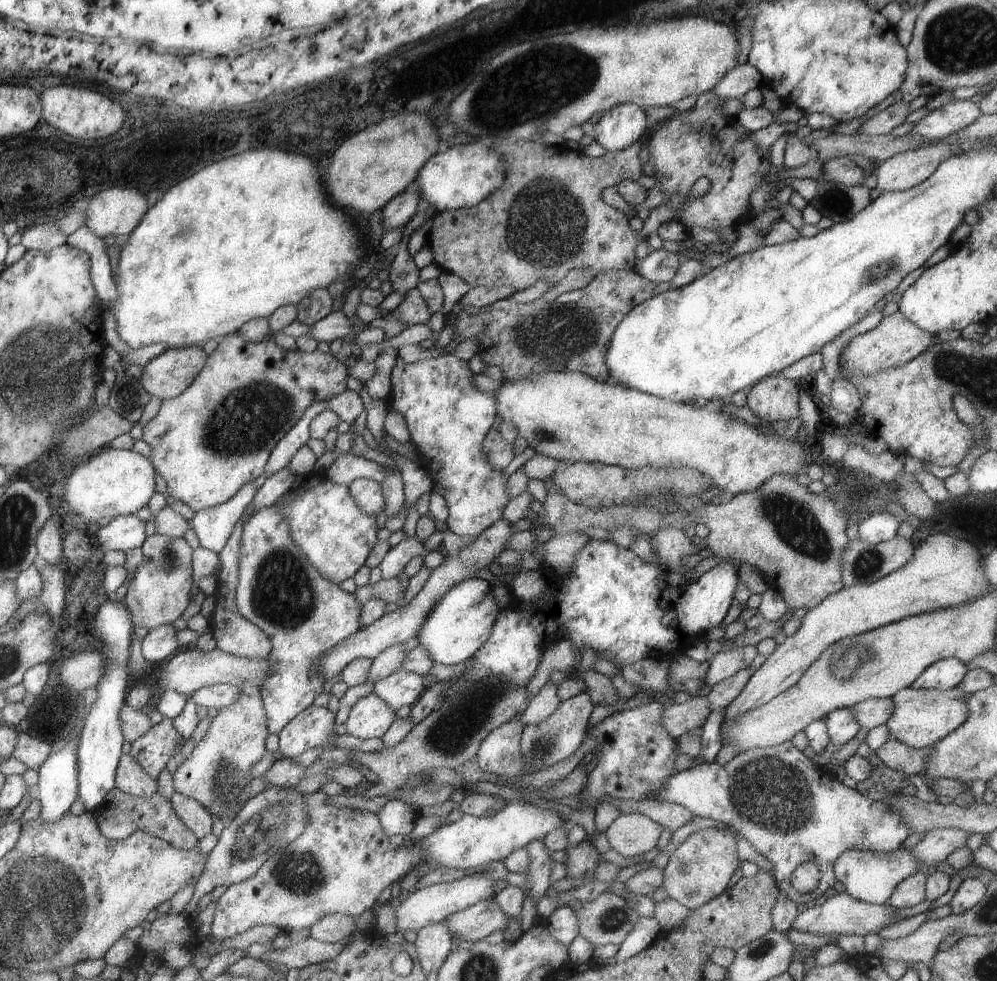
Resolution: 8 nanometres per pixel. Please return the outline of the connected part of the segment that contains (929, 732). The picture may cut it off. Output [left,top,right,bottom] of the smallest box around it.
[886,684,969,749]

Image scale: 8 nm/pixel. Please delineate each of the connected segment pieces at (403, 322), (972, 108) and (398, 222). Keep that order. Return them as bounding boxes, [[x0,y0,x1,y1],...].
[[367,288,430,339],[909,98,981,139],[383,181,420,228]]

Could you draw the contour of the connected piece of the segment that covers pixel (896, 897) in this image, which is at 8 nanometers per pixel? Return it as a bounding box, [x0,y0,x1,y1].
[885,870,926,908]

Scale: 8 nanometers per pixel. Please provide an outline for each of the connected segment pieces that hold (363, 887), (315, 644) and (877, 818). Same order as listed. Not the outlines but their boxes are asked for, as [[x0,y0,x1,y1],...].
[[209,791,571,941],[236,472,361,735],[653,741,912,904]]

